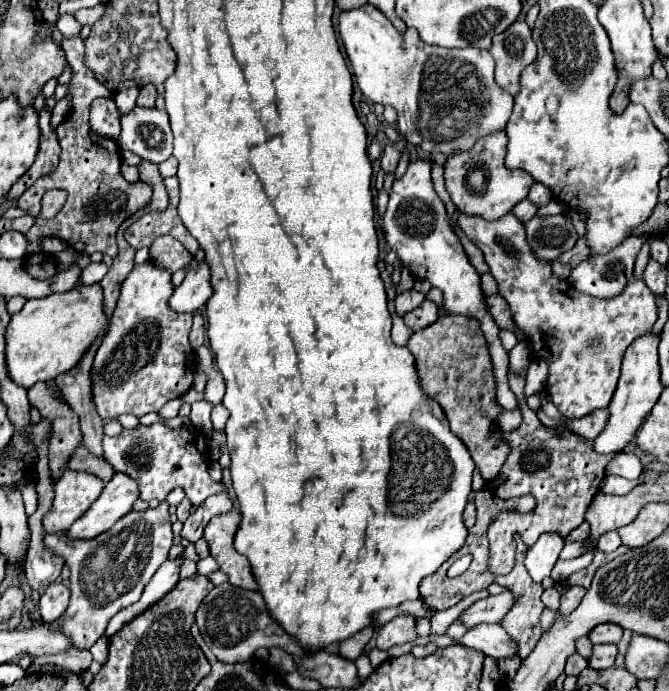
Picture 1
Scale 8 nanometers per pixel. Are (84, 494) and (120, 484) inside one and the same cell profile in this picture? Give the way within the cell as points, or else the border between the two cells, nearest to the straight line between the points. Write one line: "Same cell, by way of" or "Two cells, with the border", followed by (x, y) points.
Two cells, with the border (67, 530), (89, 510), (89, 507), (93, 506), (93, 503), (99, 498), (101, 491), (105, 488), (106, 482)

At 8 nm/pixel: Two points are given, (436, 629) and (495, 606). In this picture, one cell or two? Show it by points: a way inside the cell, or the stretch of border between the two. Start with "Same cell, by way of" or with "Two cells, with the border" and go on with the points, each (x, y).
Two cells, with the border (457, 621), (459, 615), (465, 609), (471, 607), (475, 601), (490, 596)

